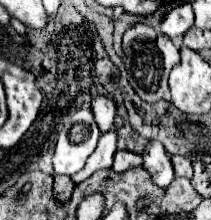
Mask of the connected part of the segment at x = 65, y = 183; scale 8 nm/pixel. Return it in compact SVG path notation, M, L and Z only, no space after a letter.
M54 176L54 186L56 186L56 196L58 198L70 198L72 190L74 190L74 182L70 176Z

